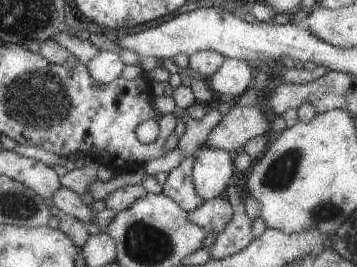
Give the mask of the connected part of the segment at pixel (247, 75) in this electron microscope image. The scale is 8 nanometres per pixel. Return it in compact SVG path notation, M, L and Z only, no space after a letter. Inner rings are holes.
M226 58L223 66L207 79L210 90L216 96L231 94L237 99L251 82L251 66L243 59Z

